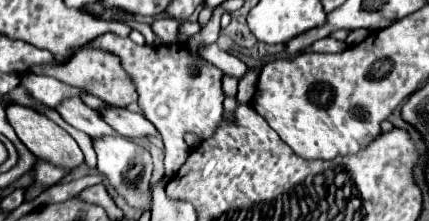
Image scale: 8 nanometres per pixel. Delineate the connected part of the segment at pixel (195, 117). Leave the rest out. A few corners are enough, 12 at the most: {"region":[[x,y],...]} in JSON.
{"region":[[113,32],[83,48],[119,56],[165,144],[165,174],[187,132],[223,120],[223,70],[183,44],[137,46]]}

